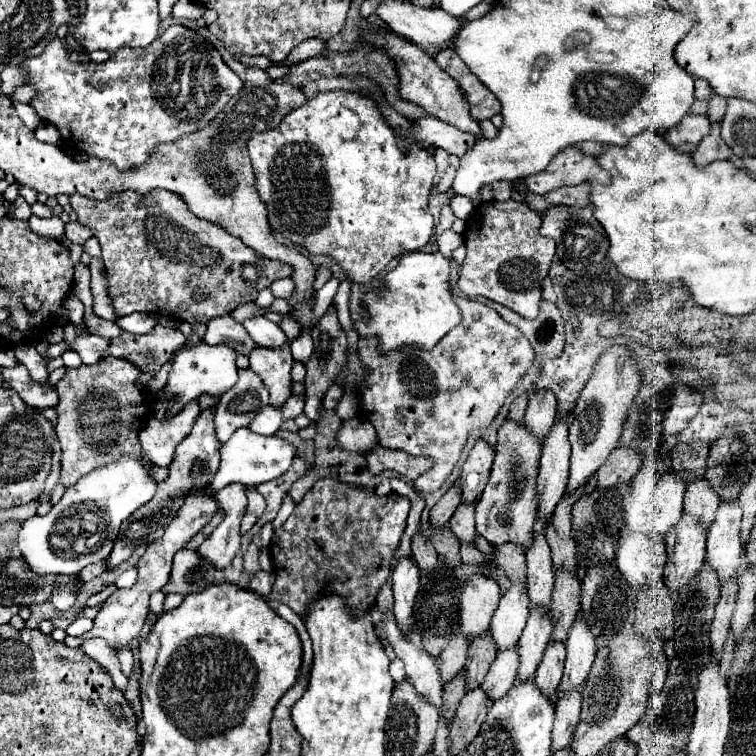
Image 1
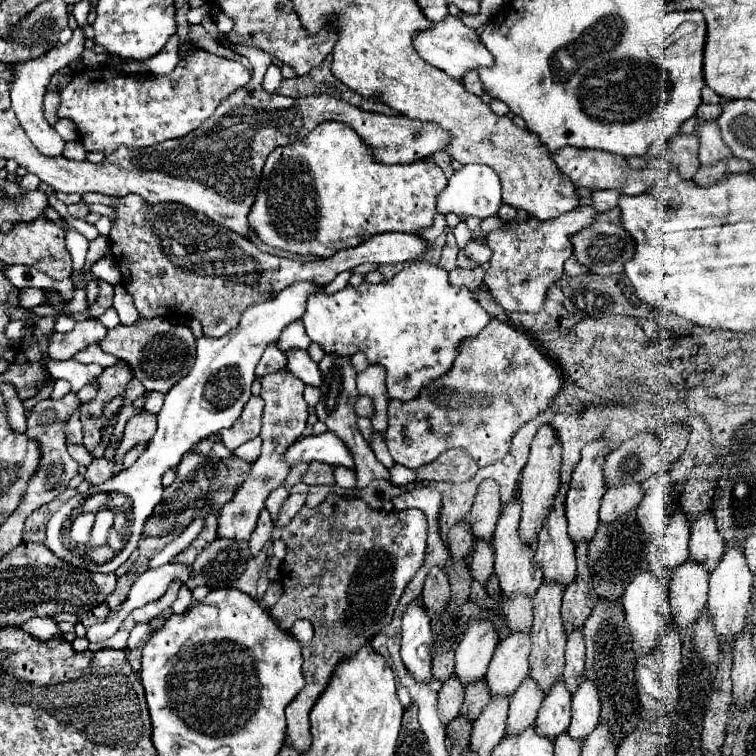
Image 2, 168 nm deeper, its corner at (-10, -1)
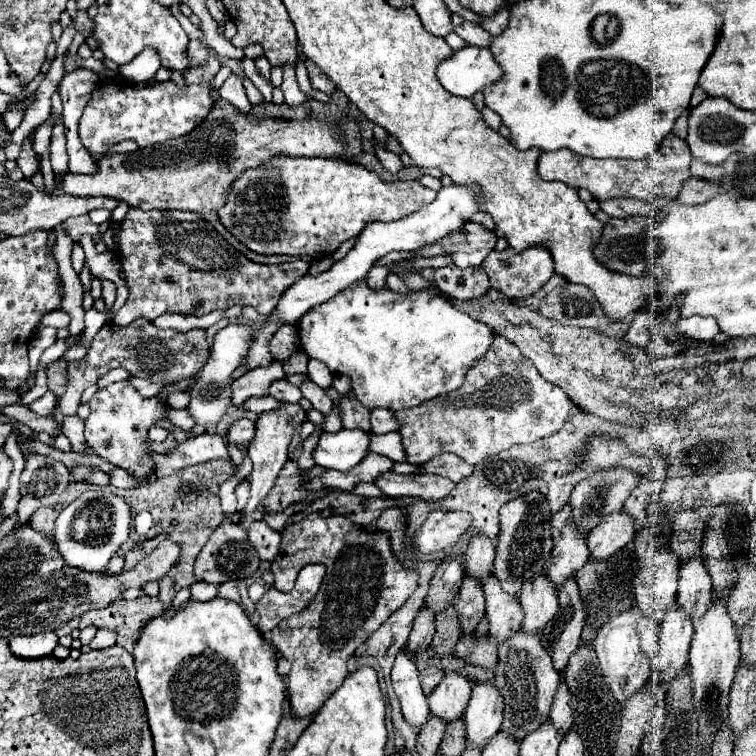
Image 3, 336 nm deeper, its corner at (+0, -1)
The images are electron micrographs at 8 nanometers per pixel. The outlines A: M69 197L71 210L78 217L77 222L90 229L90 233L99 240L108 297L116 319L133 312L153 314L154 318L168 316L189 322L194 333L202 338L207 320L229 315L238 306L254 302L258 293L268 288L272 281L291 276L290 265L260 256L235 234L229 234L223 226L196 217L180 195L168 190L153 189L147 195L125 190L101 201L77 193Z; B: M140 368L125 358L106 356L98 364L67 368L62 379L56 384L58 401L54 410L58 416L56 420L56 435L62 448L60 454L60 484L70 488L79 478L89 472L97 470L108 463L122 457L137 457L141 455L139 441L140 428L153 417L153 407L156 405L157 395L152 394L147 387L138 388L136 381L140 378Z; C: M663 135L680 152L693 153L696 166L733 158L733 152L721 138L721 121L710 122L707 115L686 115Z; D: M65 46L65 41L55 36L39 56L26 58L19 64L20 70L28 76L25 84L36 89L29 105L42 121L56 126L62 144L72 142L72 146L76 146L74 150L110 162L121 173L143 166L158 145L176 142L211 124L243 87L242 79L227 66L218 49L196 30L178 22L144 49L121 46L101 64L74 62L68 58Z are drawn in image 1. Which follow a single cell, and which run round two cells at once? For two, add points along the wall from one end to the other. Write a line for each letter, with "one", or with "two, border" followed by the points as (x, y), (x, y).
A: one
B: one
C: two, border (711, 122), (709, 130), (701, 138), (693, 152)
D: one

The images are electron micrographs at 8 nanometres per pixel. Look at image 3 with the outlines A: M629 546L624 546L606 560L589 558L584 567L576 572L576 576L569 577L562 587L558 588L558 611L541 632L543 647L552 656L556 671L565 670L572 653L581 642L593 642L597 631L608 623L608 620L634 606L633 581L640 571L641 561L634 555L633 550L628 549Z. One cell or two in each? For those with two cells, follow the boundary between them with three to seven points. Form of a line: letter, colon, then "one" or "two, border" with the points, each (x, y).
A: two, border (574, 576), (579, 588), (585, 615), (580, 636), (581, 641)

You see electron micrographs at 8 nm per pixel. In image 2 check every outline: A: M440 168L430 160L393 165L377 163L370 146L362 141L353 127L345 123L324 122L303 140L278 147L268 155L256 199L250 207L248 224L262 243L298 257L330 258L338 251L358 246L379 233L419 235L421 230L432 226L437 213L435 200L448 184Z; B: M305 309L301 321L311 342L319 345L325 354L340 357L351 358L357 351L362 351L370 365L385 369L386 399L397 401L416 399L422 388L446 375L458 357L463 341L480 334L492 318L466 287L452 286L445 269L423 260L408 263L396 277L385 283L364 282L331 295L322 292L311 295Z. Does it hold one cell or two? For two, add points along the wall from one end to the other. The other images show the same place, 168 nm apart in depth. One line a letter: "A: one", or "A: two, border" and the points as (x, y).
A: one
B: one

